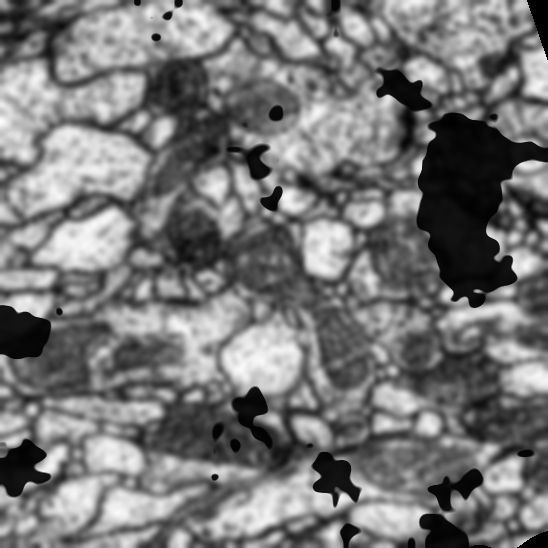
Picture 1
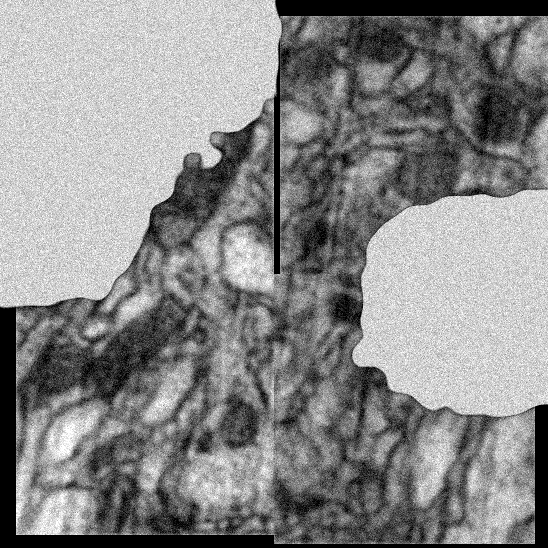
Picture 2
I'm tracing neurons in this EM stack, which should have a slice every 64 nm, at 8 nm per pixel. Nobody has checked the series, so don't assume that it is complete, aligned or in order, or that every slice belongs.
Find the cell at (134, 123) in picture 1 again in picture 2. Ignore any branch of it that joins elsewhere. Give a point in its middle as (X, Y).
(498, 54)

